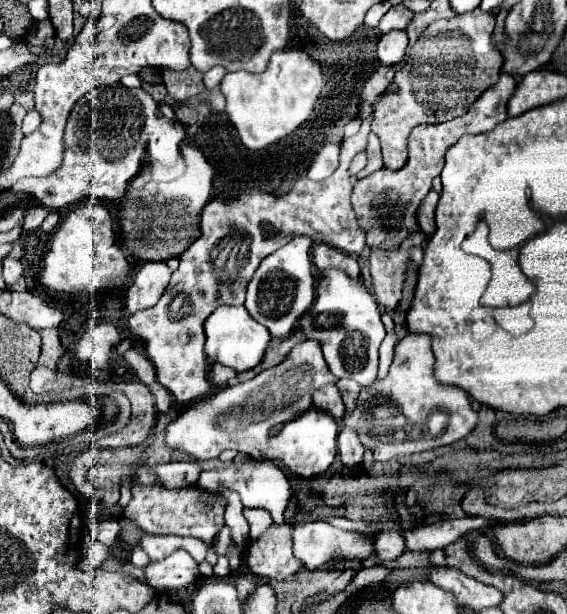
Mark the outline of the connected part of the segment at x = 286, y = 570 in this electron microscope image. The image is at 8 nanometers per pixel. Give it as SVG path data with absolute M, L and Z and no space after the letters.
M289 523L283 525L271 525L259 539L251 539L249 543L261 543L261 553L255 555L247 547L247 565L249 569L267 579L285 581L295 577L299 571L305 569L305 565L295 557L293 551L293 527Z

